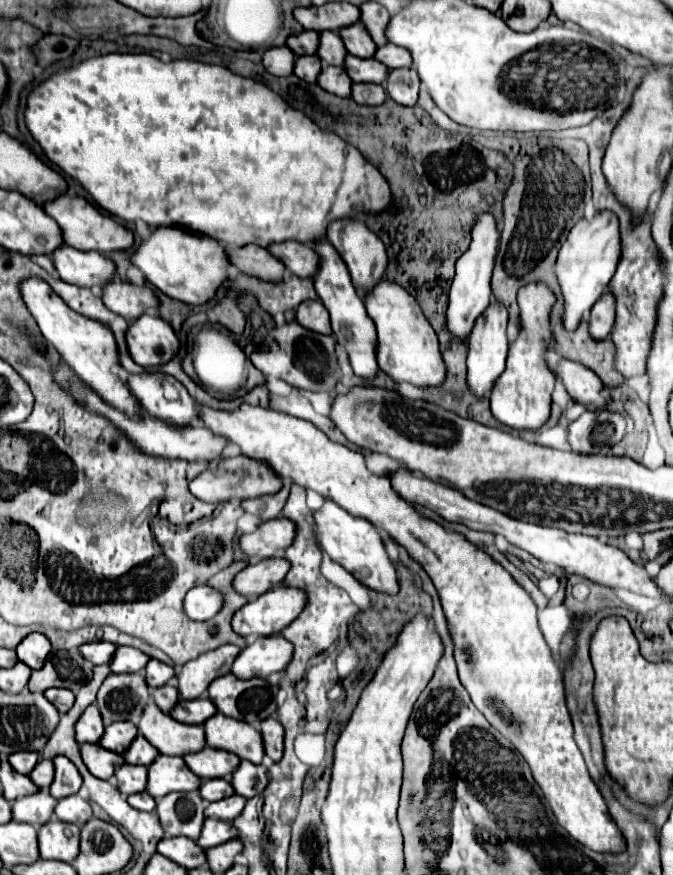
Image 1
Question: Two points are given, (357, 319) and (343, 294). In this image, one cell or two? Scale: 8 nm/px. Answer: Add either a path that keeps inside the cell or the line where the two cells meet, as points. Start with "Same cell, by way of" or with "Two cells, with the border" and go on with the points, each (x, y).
Same cell, by way of (344, 308)

